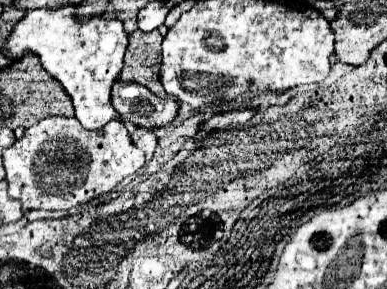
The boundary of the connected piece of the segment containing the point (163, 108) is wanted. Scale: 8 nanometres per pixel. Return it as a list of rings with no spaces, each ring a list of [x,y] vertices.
[[[117,80],[113,84],[111,102],[123,120],[129,120],[139,128],[149,128],[149,130],[171,124],[179,110],[177,102],[161,100],[145,86],[123,80]]]

